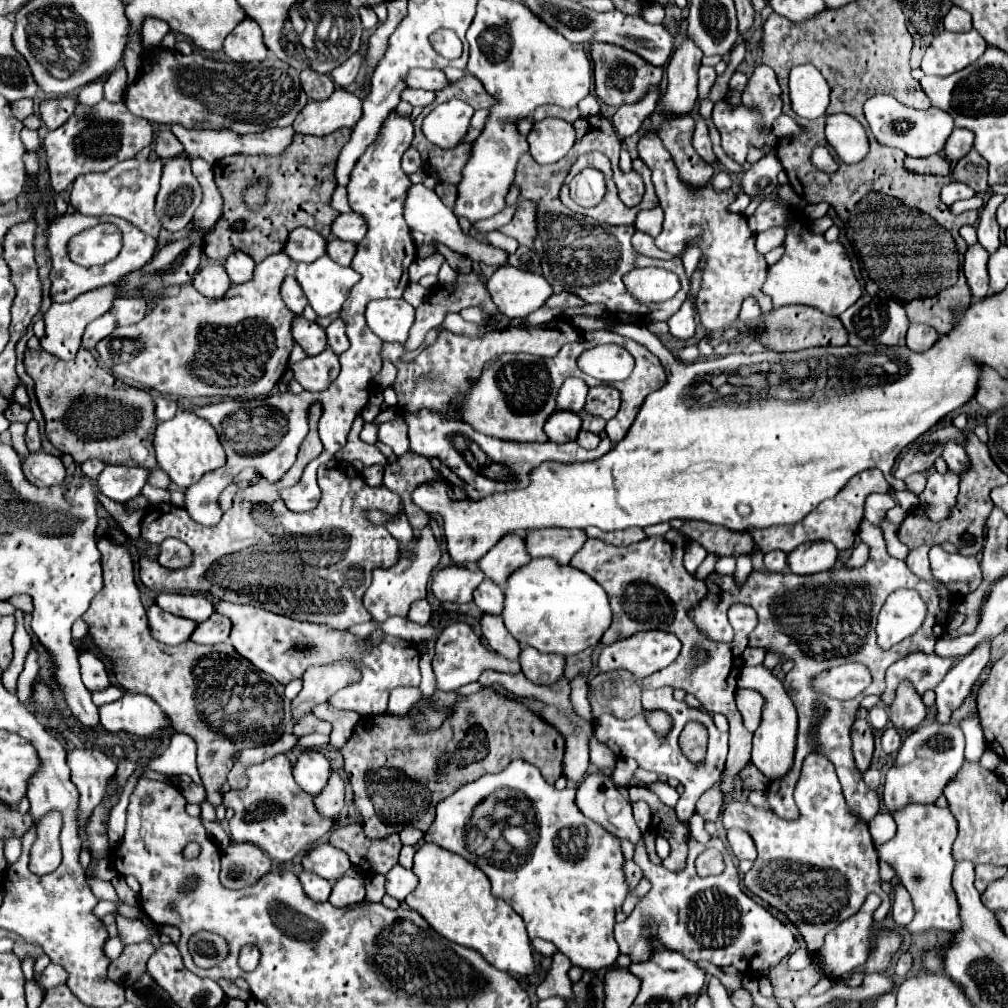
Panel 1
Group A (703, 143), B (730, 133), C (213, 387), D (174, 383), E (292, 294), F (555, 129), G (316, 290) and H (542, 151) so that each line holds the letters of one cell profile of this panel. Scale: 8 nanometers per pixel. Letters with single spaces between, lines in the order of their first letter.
A
B
C D
E
F H
G

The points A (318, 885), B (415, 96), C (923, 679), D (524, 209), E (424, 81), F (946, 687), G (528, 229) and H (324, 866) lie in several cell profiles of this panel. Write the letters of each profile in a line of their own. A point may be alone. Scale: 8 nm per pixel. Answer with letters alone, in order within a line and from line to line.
A
B
C
D G
E
F
H

